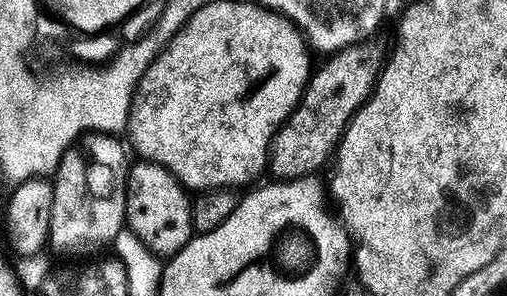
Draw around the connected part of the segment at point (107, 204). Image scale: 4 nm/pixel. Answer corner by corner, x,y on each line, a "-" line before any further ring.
88,132
79,139
75,145
71,146
64,152
59,161
59,166
53,175
51,187
53,188
53,216
51,217
51,236
49,239
50,249
60,250
63,254
87,254
83,256
95,256
100,253
102,246
110,247
115,241
115,237
125,229
127,221
127,172
129,169
129,161
127,162
127,154
129,150
126,145
119,143
120,139
114,134
104,134
102,132

